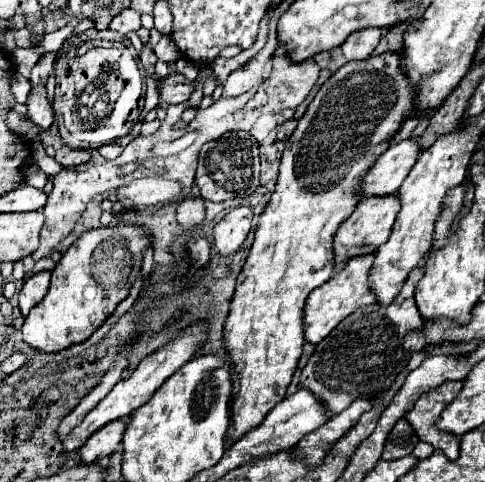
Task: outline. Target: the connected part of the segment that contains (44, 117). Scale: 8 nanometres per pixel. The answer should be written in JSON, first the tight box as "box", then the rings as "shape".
{"box":[26,85,54,129],"shape":[[[44,85],[32,87],[26,105],[28,105],[28,117],[30,117],[30,121],[34,121],[36,125],[40,125],[42,129],[48,129],[52,125],[54,111],[52,111],[52,105],[48,101]]]}

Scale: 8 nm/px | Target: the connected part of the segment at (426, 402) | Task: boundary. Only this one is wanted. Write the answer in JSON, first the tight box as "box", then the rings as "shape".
{"box":[406,381,464,461],"shape":[[[444,381],[440,387],[424,393],[416,401],[414,409],[406,415],[406,421],[414,427],[420,441],[426,441],[434,449],[444,451],[444,455],[450,461],[458,459],[460,437],[446,433],[446,431],[440,431],[436,427],[436,421],[438,421],[440,413],[458,397],[462,385],[464,385],[464,381]]]}

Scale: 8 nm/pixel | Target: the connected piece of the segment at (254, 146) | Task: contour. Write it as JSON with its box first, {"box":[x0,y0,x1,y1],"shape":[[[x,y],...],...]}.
{"box":[196,131,260,203],"shape":[[[240,131],[240,135],[228,133],[228,137],[210,141],[202,147],[196,171],[196,185],[200,187],[204,199],[218,203],[226,199],[252,195],[258,183],[260,183],[260,155],[258,155],[258,143],[250,133],[246,131]]]}

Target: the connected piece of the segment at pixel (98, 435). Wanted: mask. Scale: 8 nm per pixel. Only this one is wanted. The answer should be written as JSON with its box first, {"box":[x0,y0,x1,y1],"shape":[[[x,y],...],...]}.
{"box":[80,421,126,465],"shape":[[[112,421],[104,425],[100,431],[96,431],[86,445],[80,449],[80,457],[86,465],[100,461],[106,455],[112,455],[118,451],[118,445],[122,441],[122,431],[126,431],[126,421]]]}

